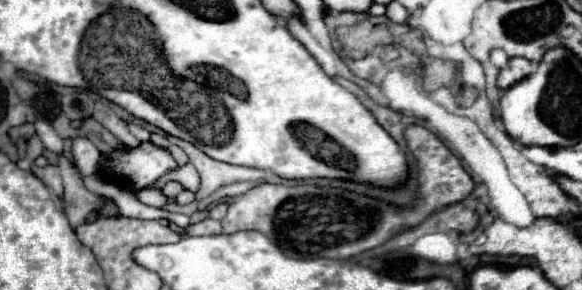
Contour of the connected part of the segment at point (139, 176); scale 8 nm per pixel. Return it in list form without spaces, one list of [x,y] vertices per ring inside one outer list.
[[[141,141],[137,147],[123,147],[123,149],[115,149],[109,153],[101,153],[95,175],[109,183],[127,185],[131,189],[145,189],[147,185],[161,179],[167,171],[175,171],[177,167],[179,167],[177,161],[173,159],[173,155],[167,149],[163,149],[151,141]]]

